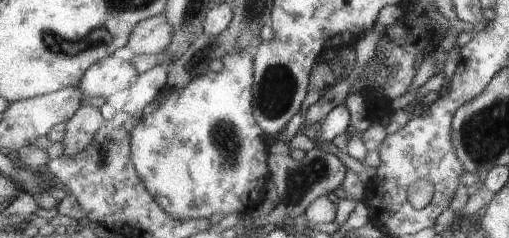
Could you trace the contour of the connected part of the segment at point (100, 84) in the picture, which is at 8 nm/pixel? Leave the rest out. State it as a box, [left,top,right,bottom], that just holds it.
[80,56,139,100]

